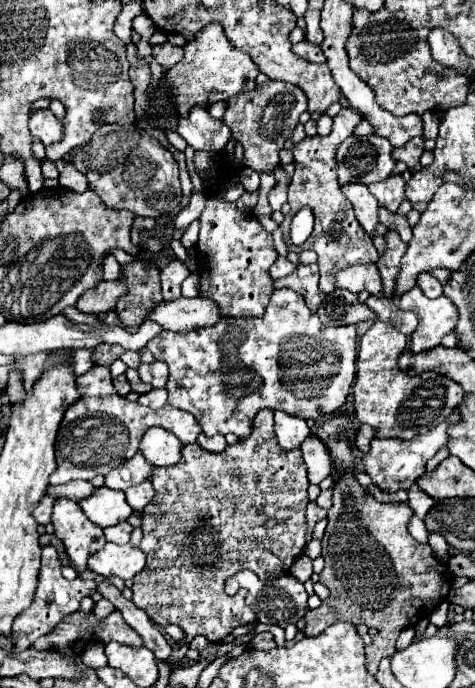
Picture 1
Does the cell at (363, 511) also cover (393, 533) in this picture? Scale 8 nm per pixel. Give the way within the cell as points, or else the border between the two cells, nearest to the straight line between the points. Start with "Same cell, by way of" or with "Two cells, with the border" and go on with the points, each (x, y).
Same cell, by way of (376, 524)

